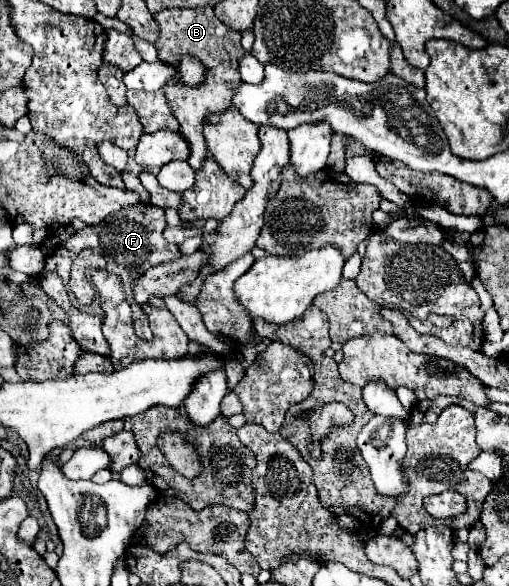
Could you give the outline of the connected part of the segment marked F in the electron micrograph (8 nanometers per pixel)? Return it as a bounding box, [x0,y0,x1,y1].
[46,204,180,341]

